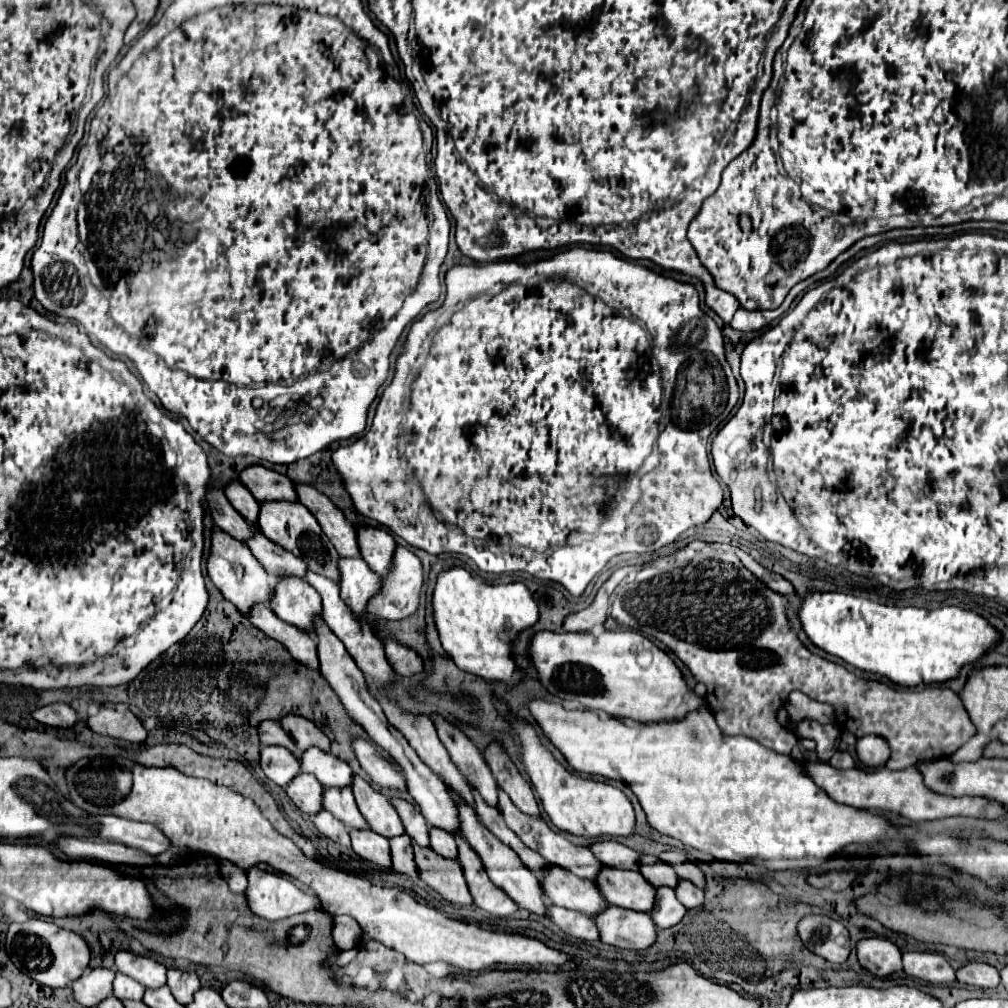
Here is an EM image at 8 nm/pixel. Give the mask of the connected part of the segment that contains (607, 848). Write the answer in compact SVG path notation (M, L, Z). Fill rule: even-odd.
M605 841L601 845L595 845L597 859L615 869L627 869L627 871L639 871L639 859L641 855L617 841Z

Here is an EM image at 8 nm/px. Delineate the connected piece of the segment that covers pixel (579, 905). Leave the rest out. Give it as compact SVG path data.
M551 867L545 879L541 879L541 885L551 905L573 909L589 917L597 917L597 913L607 909L607 901L597 885L569 873L567 869Z

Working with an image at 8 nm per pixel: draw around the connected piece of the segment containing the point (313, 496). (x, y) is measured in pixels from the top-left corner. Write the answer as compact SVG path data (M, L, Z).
M297 483L295 489L299 503L303 503L317 517L323 533L331 539L337 553L343 557L357 557L359 549L357 549L357 535L353 531L355 527L345 519L341 509L337 509L329 501L329 497L317 491L313 485Z

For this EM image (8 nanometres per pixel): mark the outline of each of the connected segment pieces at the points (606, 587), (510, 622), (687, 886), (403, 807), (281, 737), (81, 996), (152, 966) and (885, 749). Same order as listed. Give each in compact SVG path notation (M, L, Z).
M623 571L613 573L601 585L601 589L597 591L597 595L595 595L595 599L593 599L593 603L589 607L585 607L583 611L577 611L577 613L571 613L571 615L565 617L563 629L565 631L589 631L595 625L603 625L605 623L605 617L607 617L607 601L609 601L609 595L619 585L621 577L623 577Z
M449 567L437 575L431 607L433 607L433 621L439 633L439 641L459 669L479 675L489 683L503 681L509 687L517 687L521 683L521 673L511 661L511 641L515 639L515 633L523 631L525 627L531 627L539 619L539 609L529 589L523 583L489 585L483 579L471 577L463 567Z
M679 879L679 885L677 885L675 893L677 893L677 899L679 899L689 911L701 909L703 903L705 903L705 893L703 893L703 889L695 887L691 881Z
M393 799L391 803L393 803L393 807L397 809L403 825L405 825L405 833L407 833L417 845L421 845L421 847L431 847L431 845L429 845L429 825L427 825L425 817L421 815L421 811L419 811L415 805L411 805L411 803L403 801L403 799Z
M263 721L259 727L259 739L261 745L281 745L289 749L297 759L301 759L301 751L295 747L293 739L283 731L283 727L277 721Z
M87 969L75 983L73 983L73 997L83 1007L95 1007L101 999L111 995L115 971L111 969Z
M119 951L115 955L115 969L133 977L143 987L149 987L149 989L157 989L165 985L167 967L149 957L139 957L129 951Z
M865 735L857 739L857 757L867 767L881 767L889 759L889 745L877 735Z

